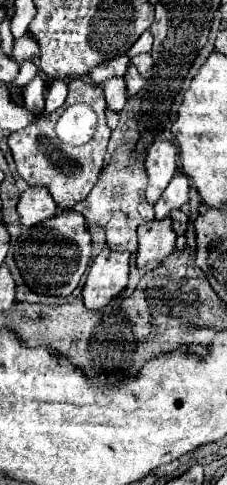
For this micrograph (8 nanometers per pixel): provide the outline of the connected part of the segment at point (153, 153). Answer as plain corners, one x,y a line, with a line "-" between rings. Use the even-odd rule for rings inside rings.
166,139
154,141
154,145
148,149
148,155
146,155
146,175
148,175
146,201
148,203
154,205
160,199
174,173
176,173
176,147

